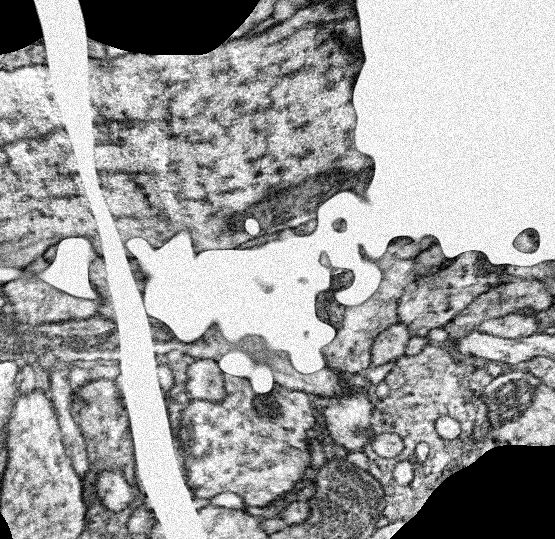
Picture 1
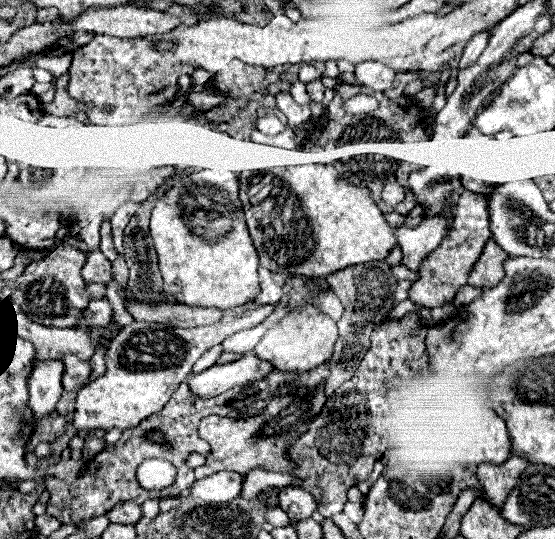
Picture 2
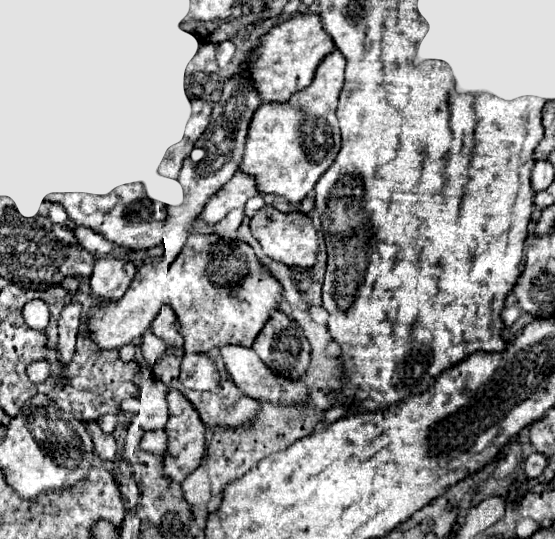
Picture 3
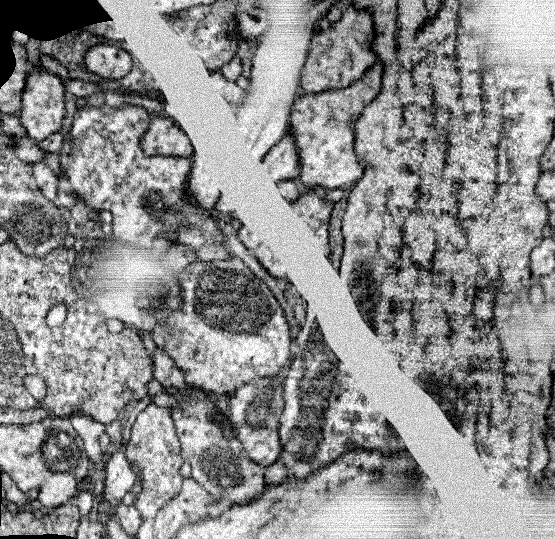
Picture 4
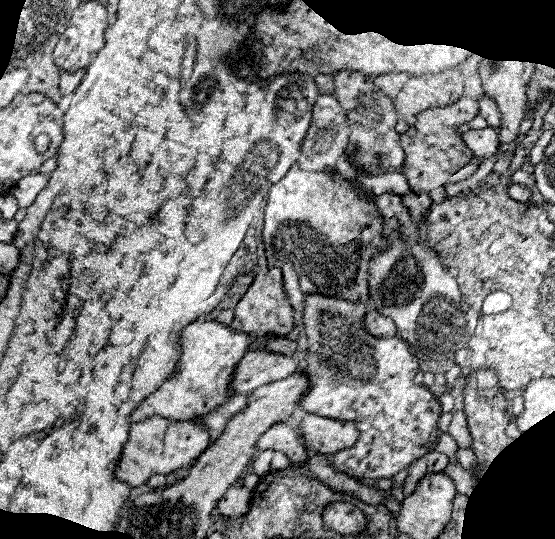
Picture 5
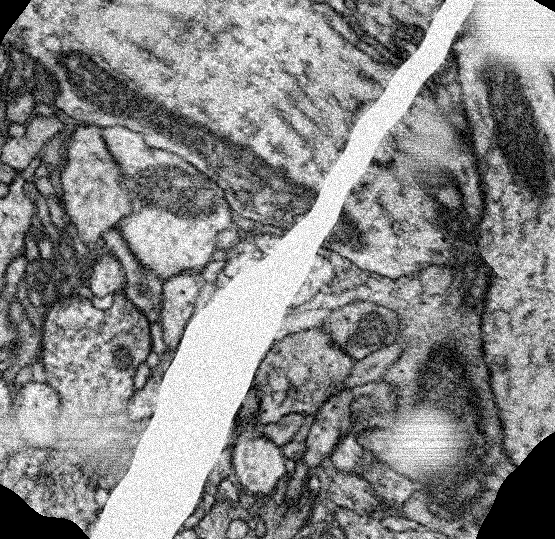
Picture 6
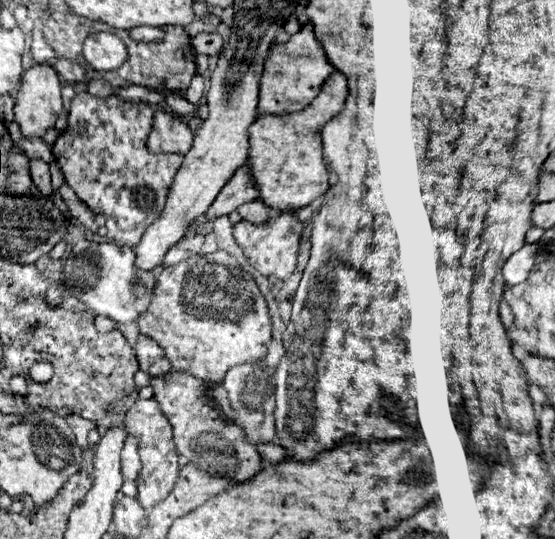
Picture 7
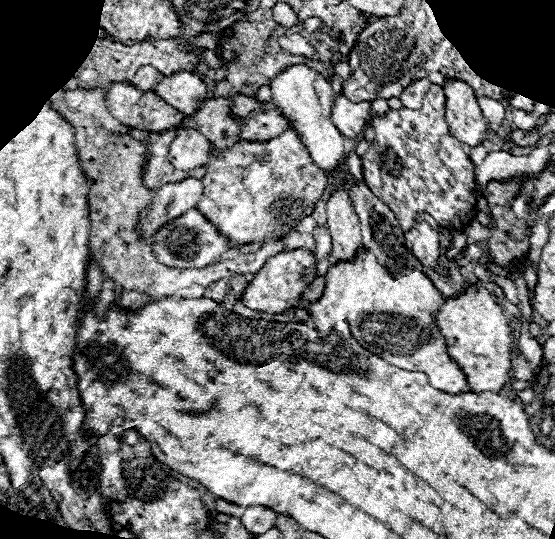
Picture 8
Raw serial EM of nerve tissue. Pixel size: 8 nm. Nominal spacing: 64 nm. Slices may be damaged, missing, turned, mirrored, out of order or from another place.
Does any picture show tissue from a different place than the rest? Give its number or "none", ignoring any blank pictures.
2

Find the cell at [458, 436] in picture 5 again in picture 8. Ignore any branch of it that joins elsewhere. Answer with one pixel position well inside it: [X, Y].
[412, 97]

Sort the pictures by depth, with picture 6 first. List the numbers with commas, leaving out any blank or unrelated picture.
6, 8, 3, 1, 7, 4, 5

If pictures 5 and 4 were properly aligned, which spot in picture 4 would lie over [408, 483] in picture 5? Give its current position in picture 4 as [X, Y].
[68, 109]

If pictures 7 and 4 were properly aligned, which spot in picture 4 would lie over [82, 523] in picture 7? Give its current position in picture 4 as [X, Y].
[88, 524]

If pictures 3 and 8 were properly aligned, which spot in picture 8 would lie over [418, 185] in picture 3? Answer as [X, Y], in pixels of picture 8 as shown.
[303, 408]

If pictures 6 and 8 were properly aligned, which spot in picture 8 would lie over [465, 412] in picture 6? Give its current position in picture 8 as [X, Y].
[100, 162]

